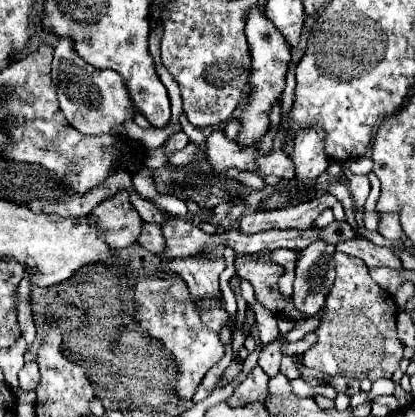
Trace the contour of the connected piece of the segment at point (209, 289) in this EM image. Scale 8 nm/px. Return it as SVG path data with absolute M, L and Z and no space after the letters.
M193 256L193 258L175 258L167 264L169 270L177 272L191 292L191 298L195 300L219 300L221 288L219 288L219 274L226 268L224 258L209 260L205 256Z

